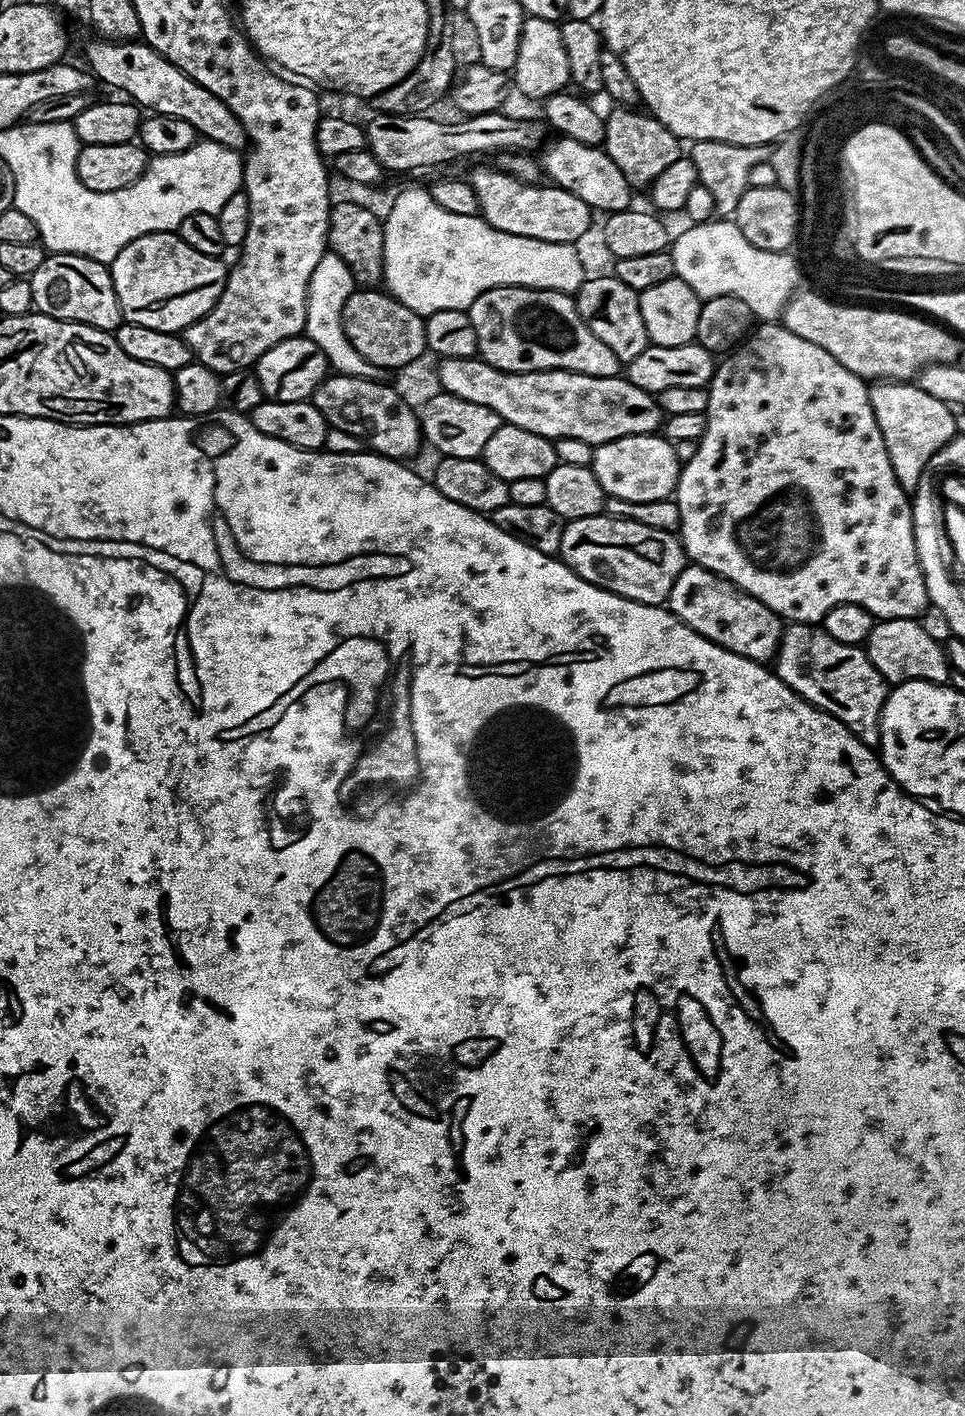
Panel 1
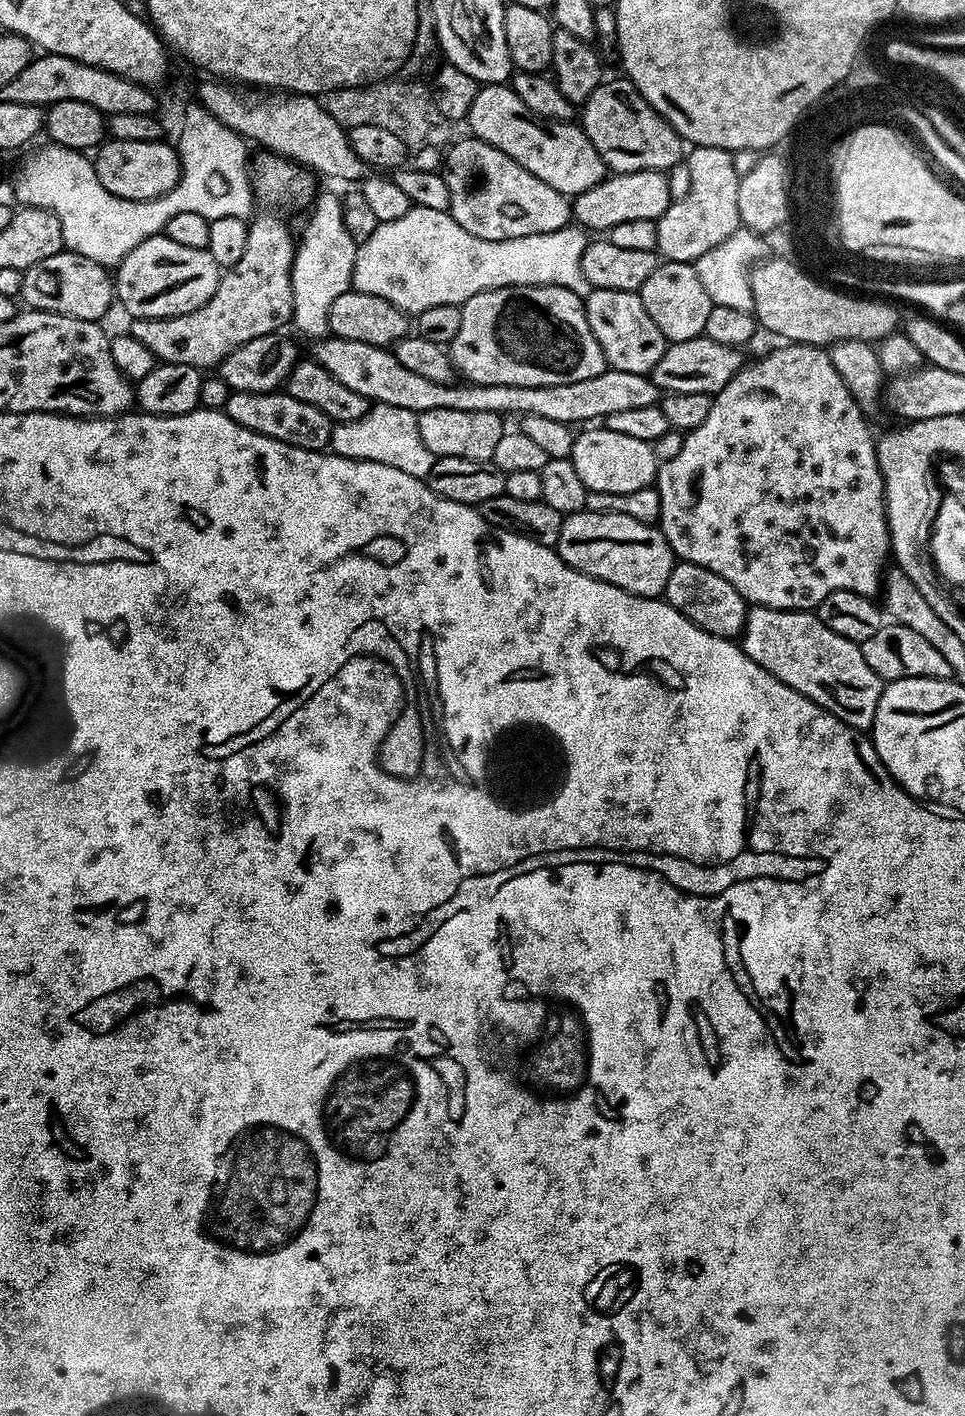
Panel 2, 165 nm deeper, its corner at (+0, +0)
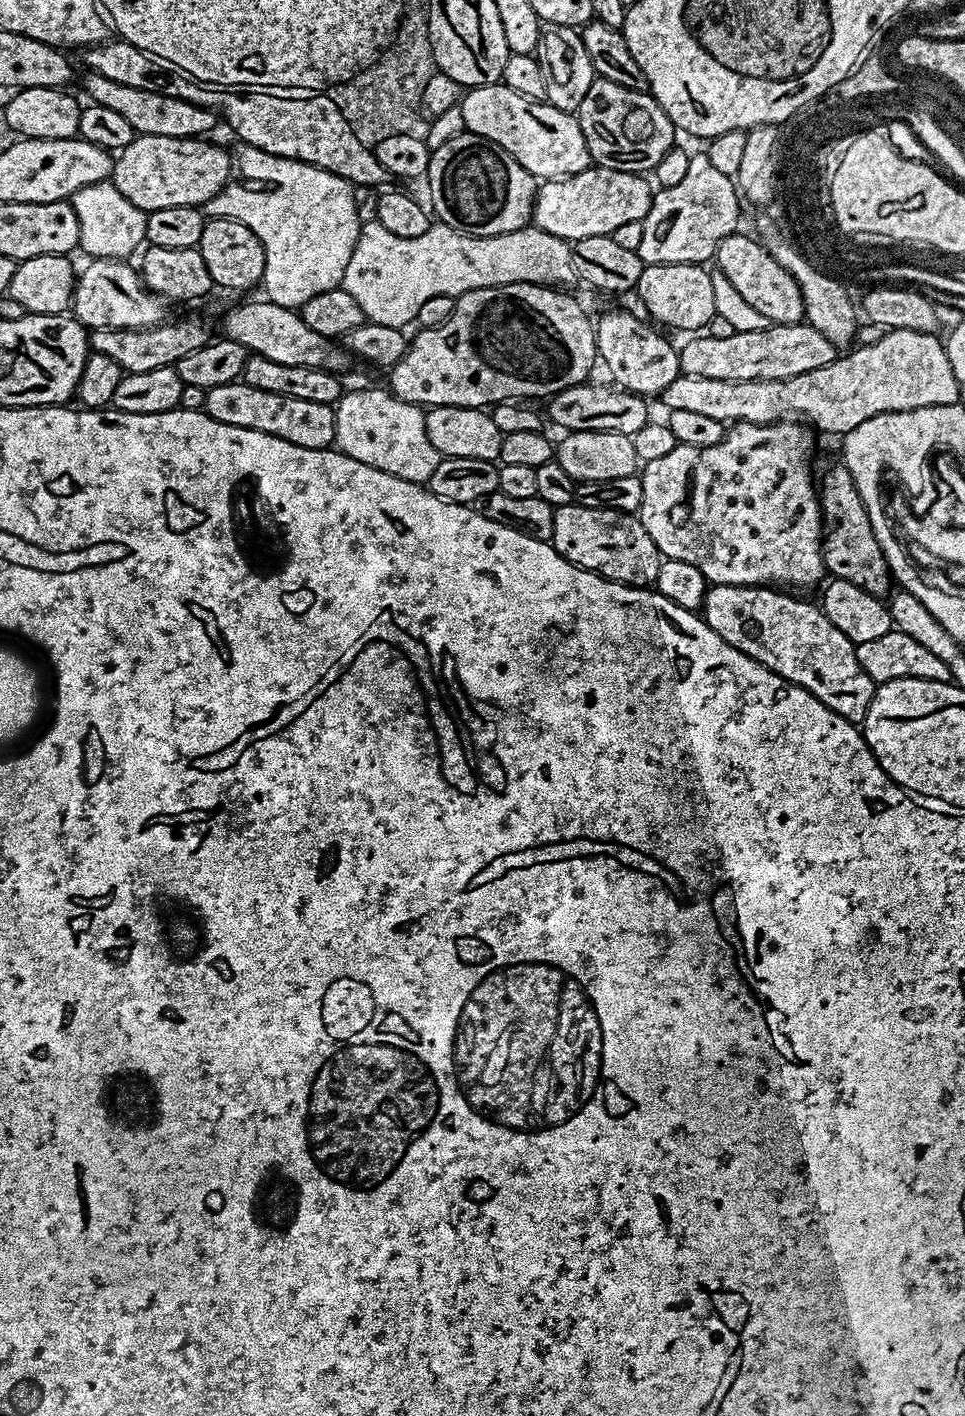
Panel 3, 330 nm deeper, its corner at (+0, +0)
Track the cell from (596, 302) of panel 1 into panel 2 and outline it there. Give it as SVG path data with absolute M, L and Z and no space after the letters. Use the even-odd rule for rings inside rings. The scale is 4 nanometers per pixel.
M593 288L590 295L583 297L586 322L590 322L590 330L594 330L594 338L598 338L598 346L604 351L604 363L614 370L626 370L630 374L649 375L658 366L658 358L668 349L670 343L654 326L654 318L646 314L646 306L642 306L642 298L639 292L627 292L626 290L602 290Z

